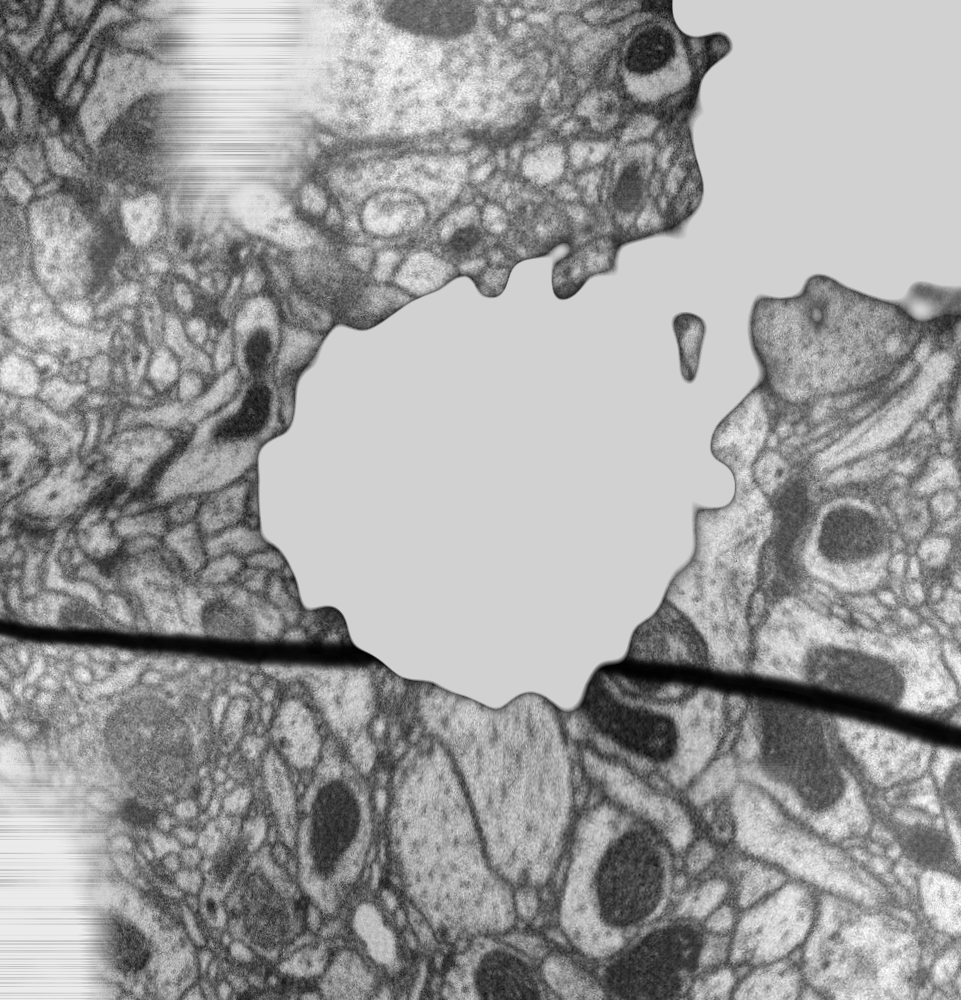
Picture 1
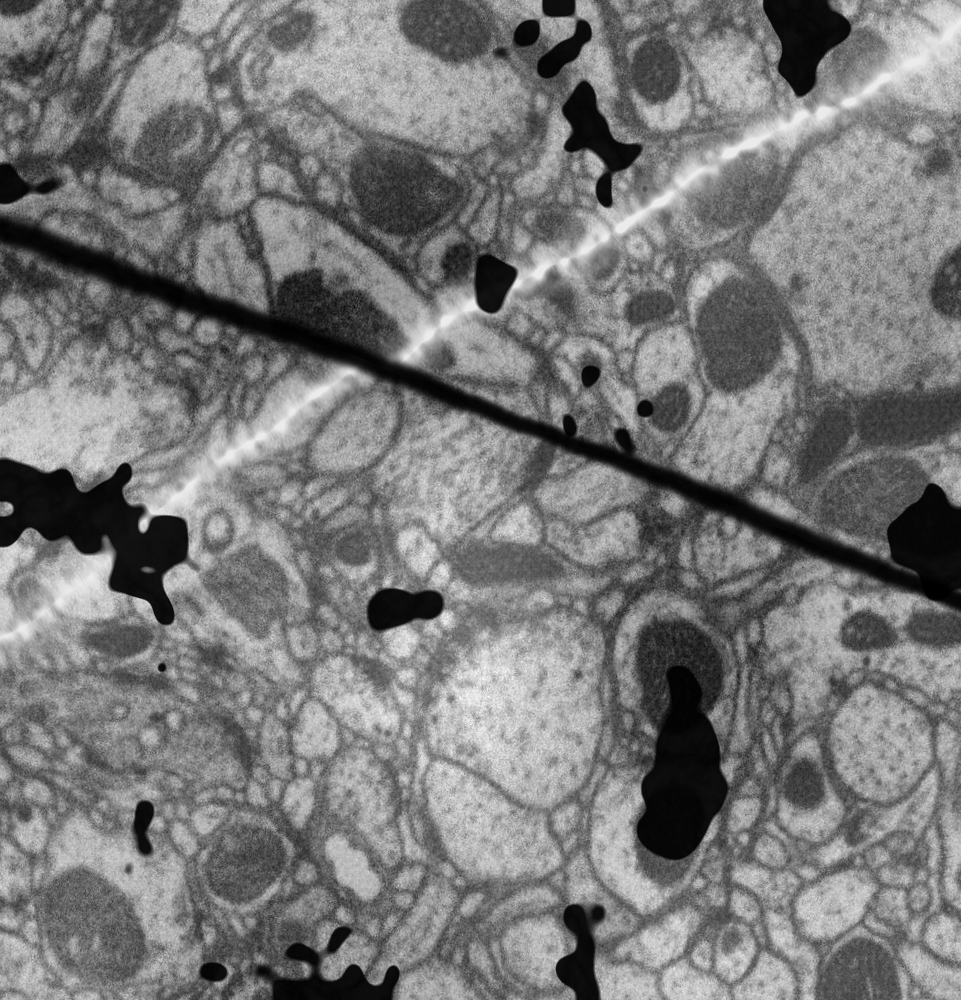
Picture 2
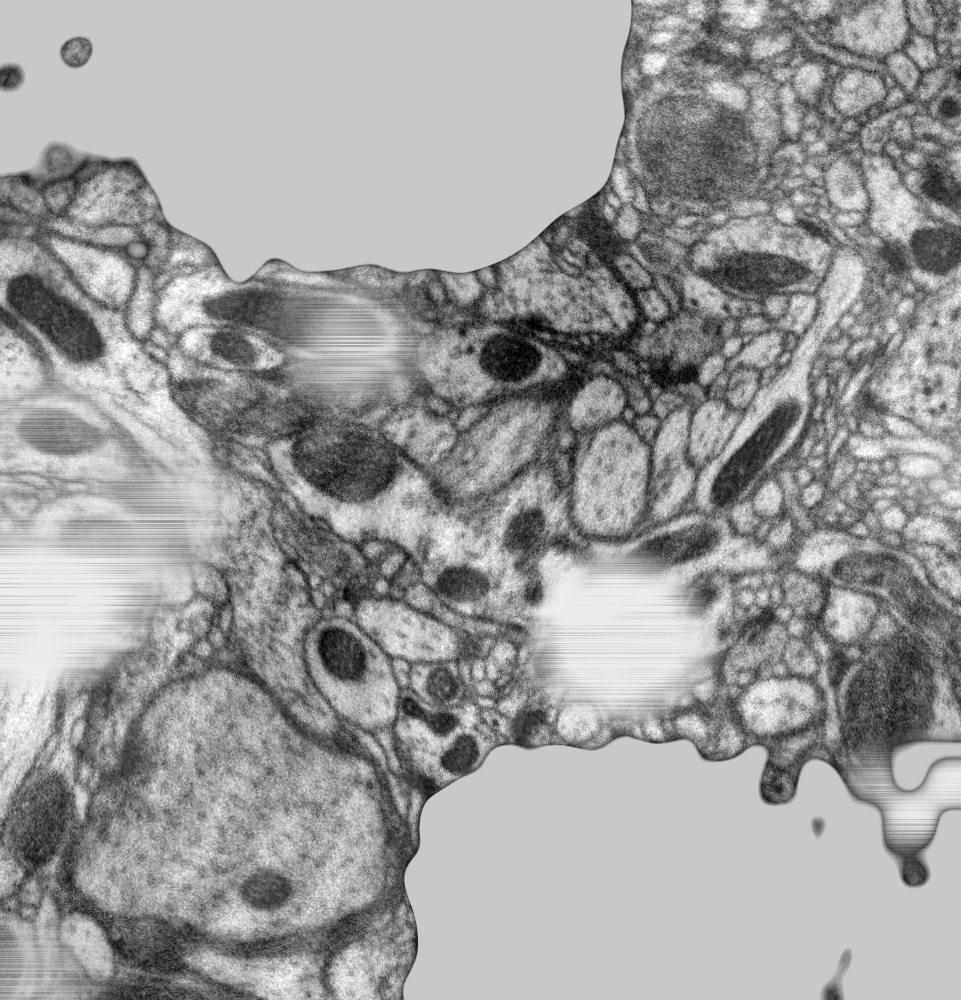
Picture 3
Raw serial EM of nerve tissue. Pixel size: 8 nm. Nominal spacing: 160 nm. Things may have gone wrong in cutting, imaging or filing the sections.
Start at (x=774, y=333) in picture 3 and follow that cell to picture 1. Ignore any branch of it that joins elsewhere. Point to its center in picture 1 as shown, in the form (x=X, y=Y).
(x=243, y=541)

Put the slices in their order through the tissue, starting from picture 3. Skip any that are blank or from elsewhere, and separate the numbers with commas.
3, 1, 2

